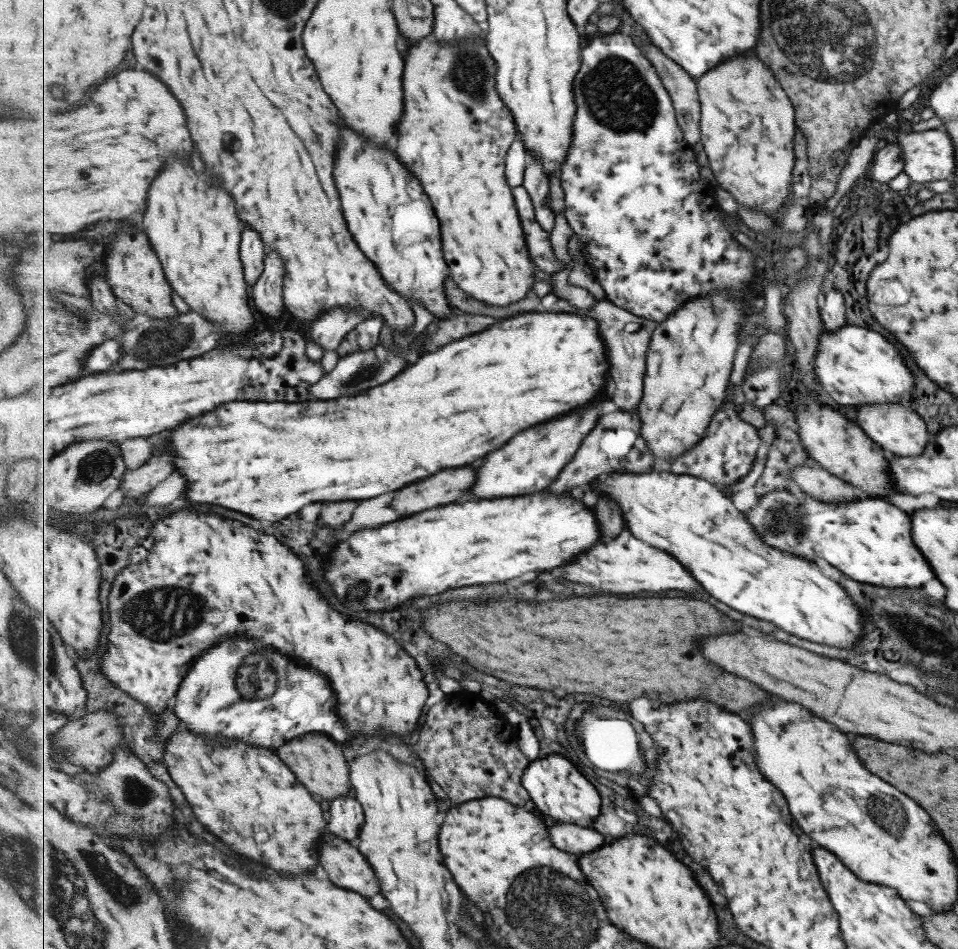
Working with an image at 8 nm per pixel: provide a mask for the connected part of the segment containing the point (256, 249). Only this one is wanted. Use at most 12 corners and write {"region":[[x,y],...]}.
{"region":[[245,224],[241,260],[245,279],[255,286],[264,271],[266,244]]}

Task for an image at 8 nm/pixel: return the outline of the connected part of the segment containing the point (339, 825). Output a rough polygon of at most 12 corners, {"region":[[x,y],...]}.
{"region":[[355,794],[331,800],[327,831],[357,843],[366,814]]}

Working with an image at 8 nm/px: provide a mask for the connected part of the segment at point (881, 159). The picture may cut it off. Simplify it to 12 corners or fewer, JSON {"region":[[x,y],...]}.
{"region":[[882,143],[870,165],[873,180],[883,184],[903,172],[899,146]]}

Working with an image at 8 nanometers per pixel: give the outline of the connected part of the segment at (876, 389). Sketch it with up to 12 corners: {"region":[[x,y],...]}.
{"region":[[857,325],[821,328],[811,370],[829,400],[908,403],[892,343]]}

